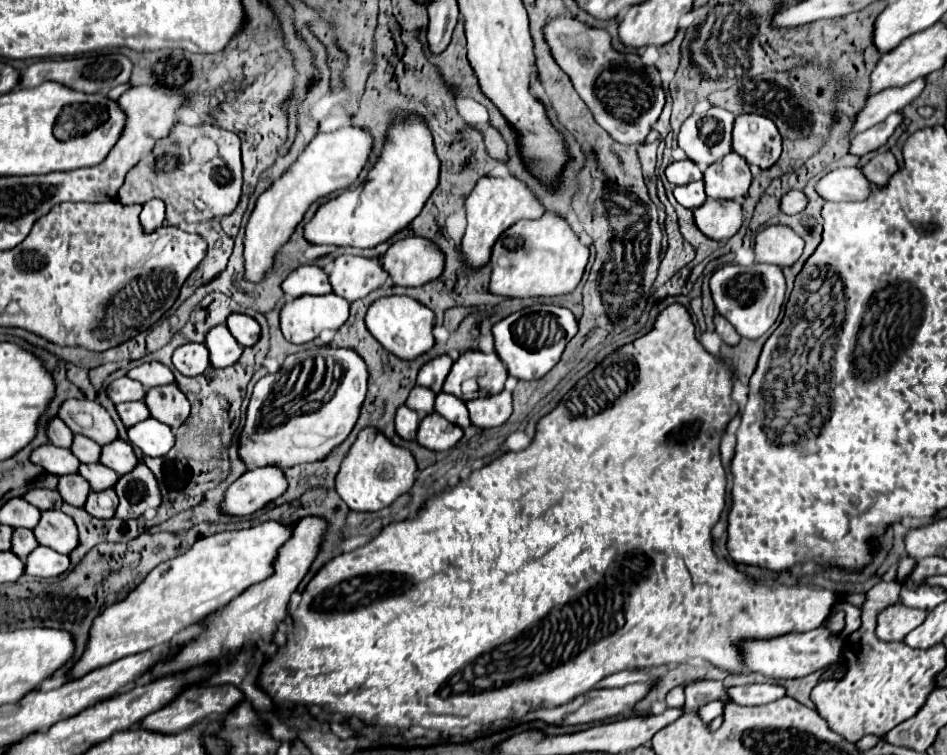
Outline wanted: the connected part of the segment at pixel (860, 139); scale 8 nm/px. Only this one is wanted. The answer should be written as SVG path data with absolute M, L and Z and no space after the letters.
M900 112L890 114L884 122L868 128L866 132L858 134L852 138L852 146L850 146L850 154L856 156L864 156L868 152L878 150L880 146L884 146L888 142L888 138L894 134L894 130L904 122L904 116Z

